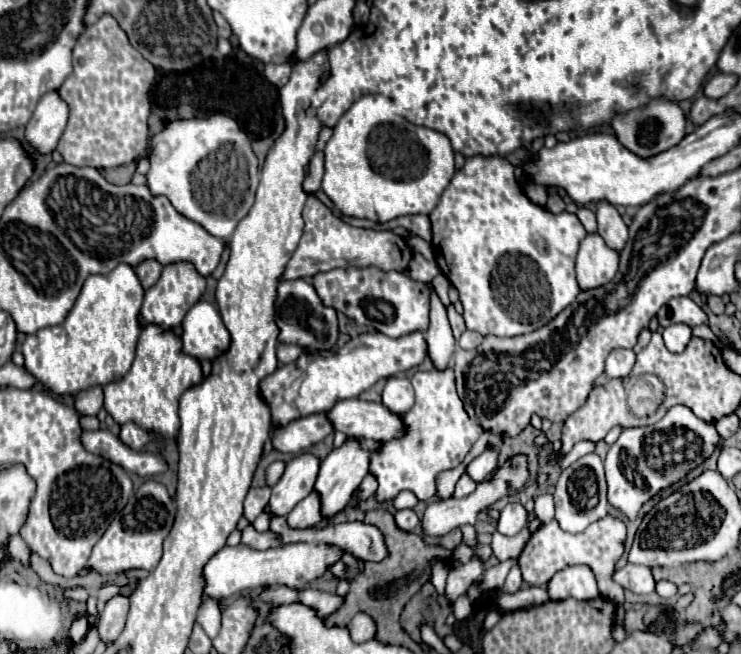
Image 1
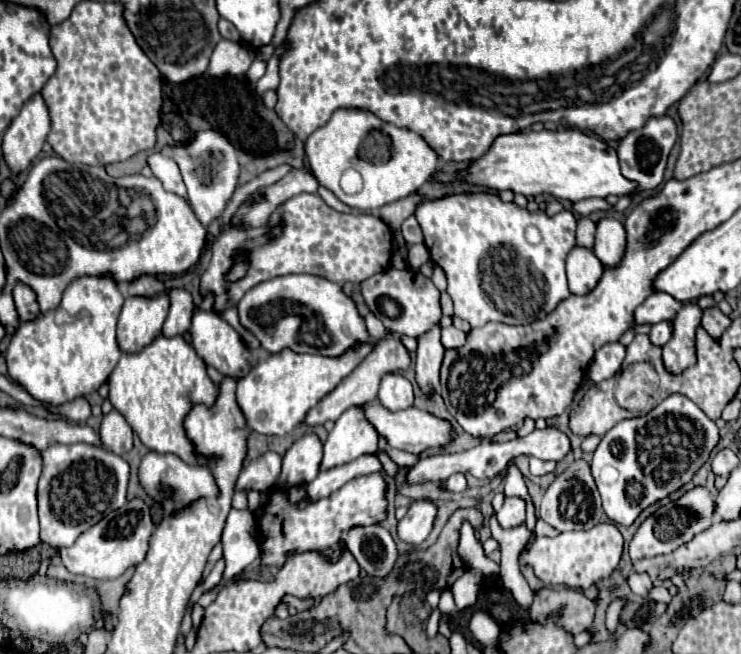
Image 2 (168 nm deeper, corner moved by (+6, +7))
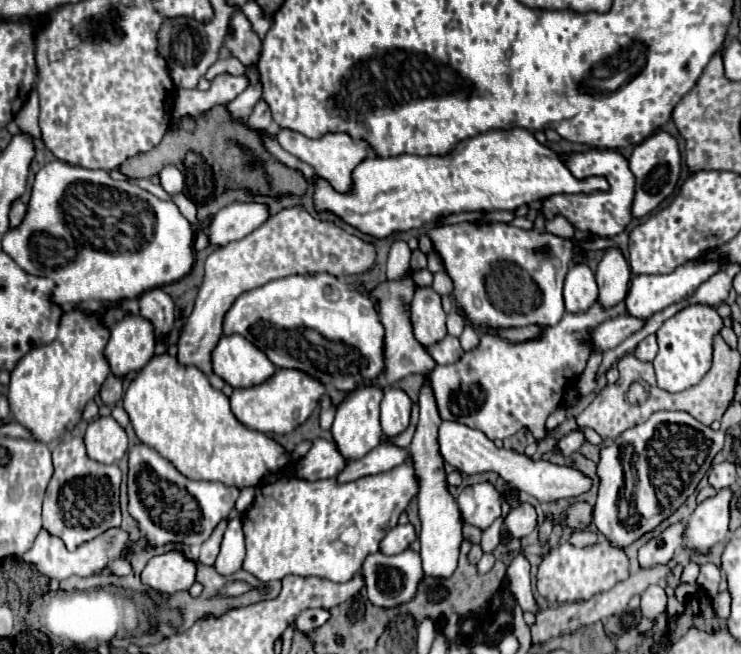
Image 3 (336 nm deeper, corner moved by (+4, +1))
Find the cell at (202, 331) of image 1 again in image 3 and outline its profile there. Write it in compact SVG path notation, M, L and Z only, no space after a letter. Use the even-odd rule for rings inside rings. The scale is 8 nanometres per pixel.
M242 335L220 337L212 353L214 373L232 387L254 387L276 373L276 365Z

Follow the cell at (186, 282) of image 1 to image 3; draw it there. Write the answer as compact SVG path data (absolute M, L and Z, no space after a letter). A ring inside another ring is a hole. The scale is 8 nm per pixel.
M126 315L110 329L110 339L104 349L104 359L114 377L124 377L130 371L142 369L154 357L154 329L140 315Z

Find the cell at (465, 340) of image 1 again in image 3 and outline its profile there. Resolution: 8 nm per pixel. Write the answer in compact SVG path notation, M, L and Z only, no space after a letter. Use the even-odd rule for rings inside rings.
M446 335L442 341L438 341L436 345L428 347L428 351L436 359L438 365L456 363L464 355L464 351L460 347L460 341L456 337L452 337L452 335Z

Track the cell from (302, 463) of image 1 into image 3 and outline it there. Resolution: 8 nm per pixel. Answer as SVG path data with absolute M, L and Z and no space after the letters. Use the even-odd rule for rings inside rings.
M316 439L312 449L298 461L296 477L316 481L326 477L336 477L346 467L346 459L334 445L334 441Z

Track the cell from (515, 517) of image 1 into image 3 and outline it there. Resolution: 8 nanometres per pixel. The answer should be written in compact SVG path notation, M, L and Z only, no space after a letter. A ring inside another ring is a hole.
M522 503L520 507L512 509L506 517L506 529L516 537L516 539L522 539L524 535L532 533L538 525L538 515L534 511L534 507L530 503Z

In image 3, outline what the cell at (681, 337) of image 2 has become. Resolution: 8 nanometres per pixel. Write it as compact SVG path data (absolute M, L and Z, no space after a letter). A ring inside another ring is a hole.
M688 305L674 317L666 319L656 331L658 353L652 361L658 387L678 393L696 385L712 367L712 339L720 333L722 325L722 317L710 305Z

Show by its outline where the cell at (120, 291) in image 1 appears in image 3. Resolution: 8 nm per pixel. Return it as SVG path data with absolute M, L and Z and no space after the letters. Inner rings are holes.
M66 311L60 321L60 331L54 343L40 345L30 351L12 371L8 403L12 419L18 421L40 443L52 443L72 431L82 419L84 405L94 399L110 375L104 359L104 347L110 329L100 325L98 315Z

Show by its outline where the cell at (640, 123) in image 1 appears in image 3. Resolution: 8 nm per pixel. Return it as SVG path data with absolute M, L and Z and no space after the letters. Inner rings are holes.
M664 131L648 137L640 145L636 145L636 149L632 151L630 169L636 177L636 195L634 195L632 215L640 219L640 217L648 215L650 211L654 211L666 197L670 197L672 191L678 185L678 179L680 179L680 151L678 151L676 139L668 133L664 133Z

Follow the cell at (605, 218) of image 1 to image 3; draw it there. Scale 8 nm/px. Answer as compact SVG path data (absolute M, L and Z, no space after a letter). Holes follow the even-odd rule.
M608 249L596 271L598 303L604 309L612 309L624 301L630 283L630 269L624 255L618 249Z

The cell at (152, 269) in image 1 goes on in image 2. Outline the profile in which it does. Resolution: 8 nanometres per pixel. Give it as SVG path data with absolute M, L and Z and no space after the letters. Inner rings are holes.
M142 275L126 285L128 295L156 295L156 291L162 291L164 283L156 275Z

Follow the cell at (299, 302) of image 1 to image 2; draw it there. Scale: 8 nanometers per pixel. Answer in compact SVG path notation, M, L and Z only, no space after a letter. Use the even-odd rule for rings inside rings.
M284 275L258 283L238 303L238 313L242 327L270 353L290 347L296 353L336 357L356 341L370 341L354 301L342 293L338 283L316 275Z

